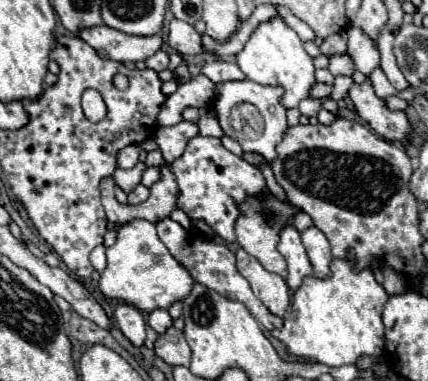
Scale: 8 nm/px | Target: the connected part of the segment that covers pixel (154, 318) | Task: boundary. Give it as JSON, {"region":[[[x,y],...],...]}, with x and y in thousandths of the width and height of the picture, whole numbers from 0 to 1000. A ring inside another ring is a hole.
{"region":[[[364,811],[346,827],[346,853],[364,869],[364,874],[383,874],[393,858],[402,858],[402,837],[393,827],[393,816]]]}

